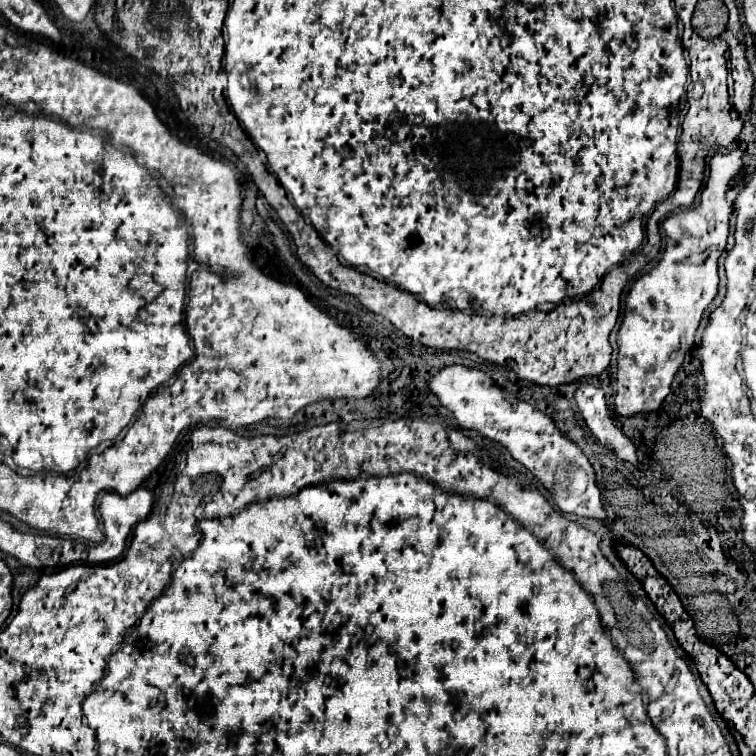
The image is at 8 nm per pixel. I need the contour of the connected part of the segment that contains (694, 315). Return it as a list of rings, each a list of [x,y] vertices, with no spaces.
[[[734,149],[730,153],[714,153],[710,159],[710,175],[708,183],[702,189],[700,205],[687,211],[673,213],[662,222],[662,228],[666,231],[666,251],[662,255],[662,261],[634,281],[626,295],[626,307],[624,307],[624,319],[618,329],[616,341],[618,341],[618,371],[616,371],[616,395],[614,395],[614,407],[618,415],[630,417],[636,413],[650,413],[658,411],[666,395],[670,393],[670,383],[682,365],[686,353],[694,349],[694,333],[700,325],[700,319],[706,311],[706,307],[712,303],[712,299],[718,293],[718,257],[722,255],[726,247],[728,237],[728,217],[732,213],[732,207],[726,203],[726,191],[736,177],[744,163],[744,153],[740,149]]]

